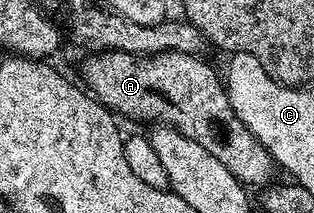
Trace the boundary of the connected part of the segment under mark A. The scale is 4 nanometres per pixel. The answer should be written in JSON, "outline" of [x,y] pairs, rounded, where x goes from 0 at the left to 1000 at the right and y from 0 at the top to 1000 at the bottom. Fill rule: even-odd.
{"outline":[[[334,235],[283,249],[271,272],[280,277],[255,310],[255,347],[271,385],[264,399],[309,479],[347,516],[373,540],[398,535],[408,554],[462,554],[471,582],[548,592],[580,620],[580,638],[618,657],[618,676],[643,676],[643,695],[656,695],[656,714],[669,714],[669,732],[682,732],[694,770],[707,770],[720,808],[732,808],[732,826],[758,840],[780,883],[838,883],[869,850],[873,765],[863,732],[841,681],[777,596],[771,563],[758,563],[704,352],[697,366],[685,319],[669,296],[646,291],[646,268],[570,254],[551,235],[481,263]]]}

